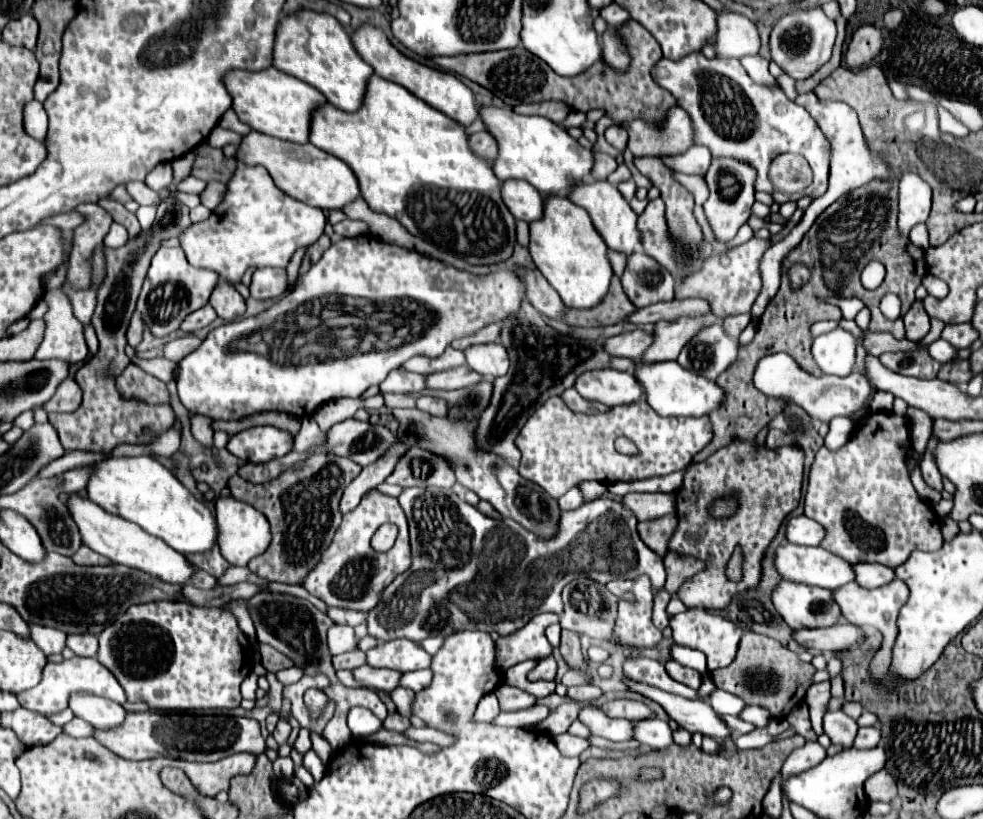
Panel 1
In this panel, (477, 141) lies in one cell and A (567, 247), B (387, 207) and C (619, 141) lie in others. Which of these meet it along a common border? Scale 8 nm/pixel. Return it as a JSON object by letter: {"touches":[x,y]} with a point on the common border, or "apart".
{"A":"apart","B":{"touches":[476,154]},"C":"apart"}

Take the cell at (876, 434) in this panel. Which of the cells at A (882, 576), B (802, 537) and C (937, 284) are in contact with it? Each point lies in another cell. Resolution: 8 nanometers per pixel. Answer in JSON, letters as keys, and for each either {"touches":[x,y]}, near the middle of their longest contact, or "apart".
{"A":{"touches":[874,562]},"B":{"touches":[818,523]},"C":"apart"}

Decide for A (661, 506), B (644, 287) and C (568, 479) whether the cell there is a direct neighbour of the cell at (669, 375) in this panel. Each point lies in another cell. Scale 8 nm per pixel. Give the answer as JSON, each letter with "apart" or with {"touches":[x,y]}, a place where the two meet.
{"A":"apart","B":"apart","C":{"touches":[670,416]}}

